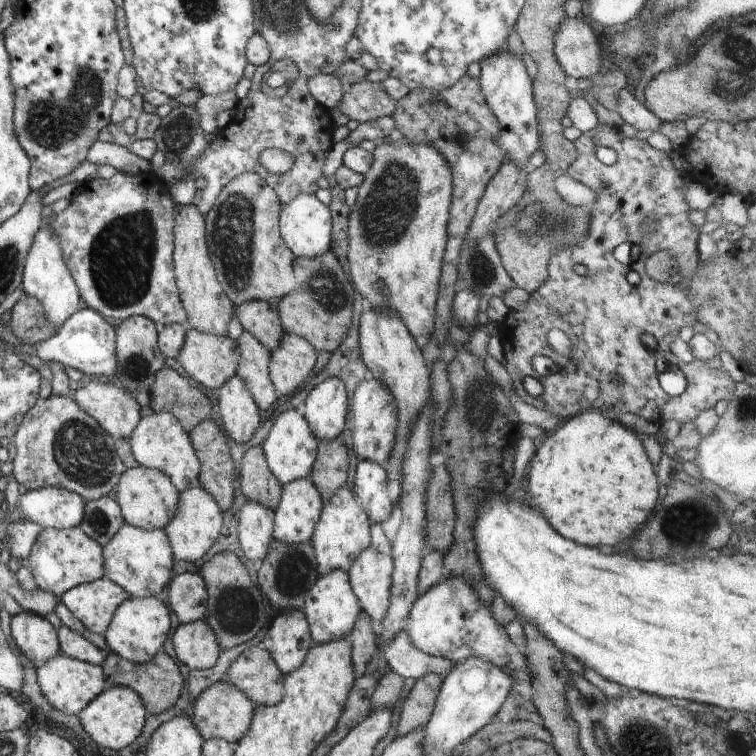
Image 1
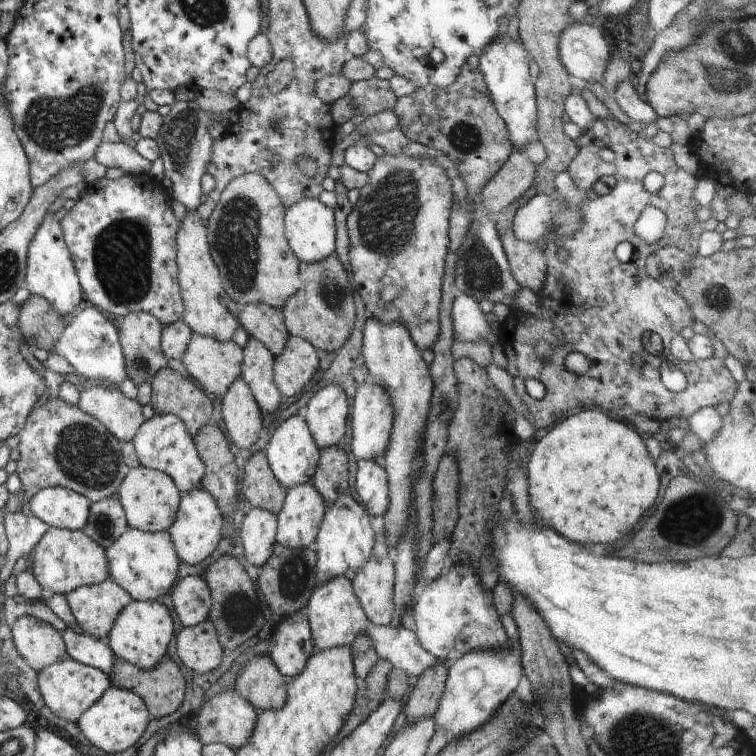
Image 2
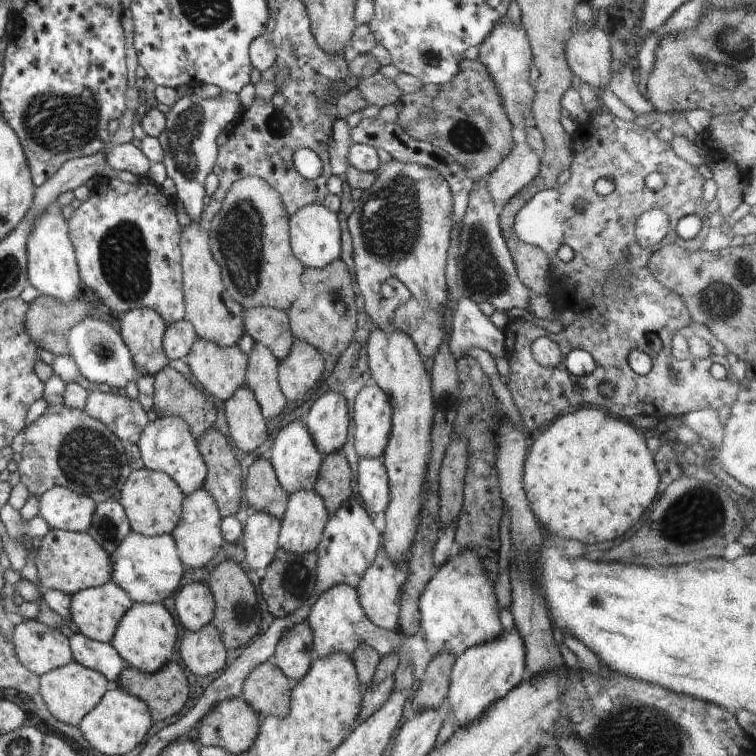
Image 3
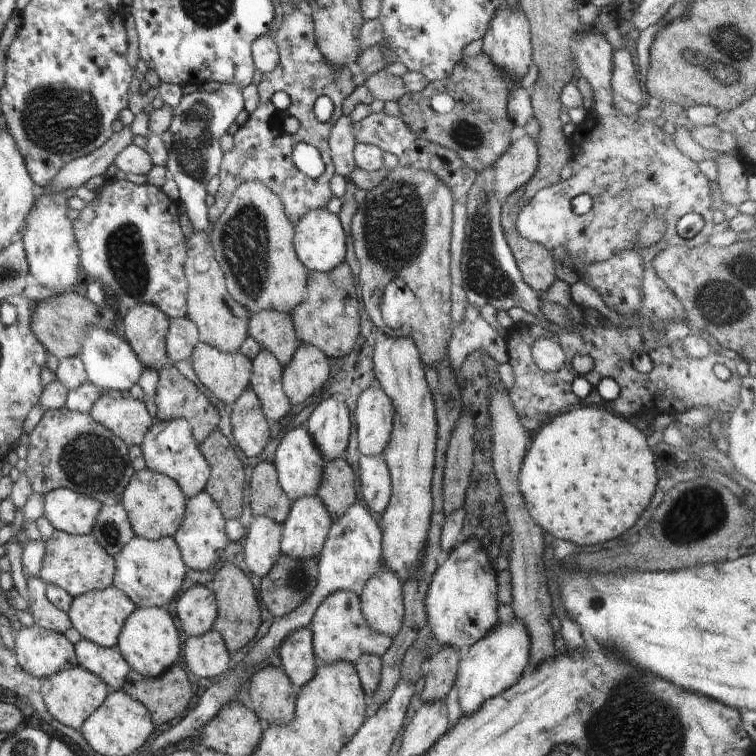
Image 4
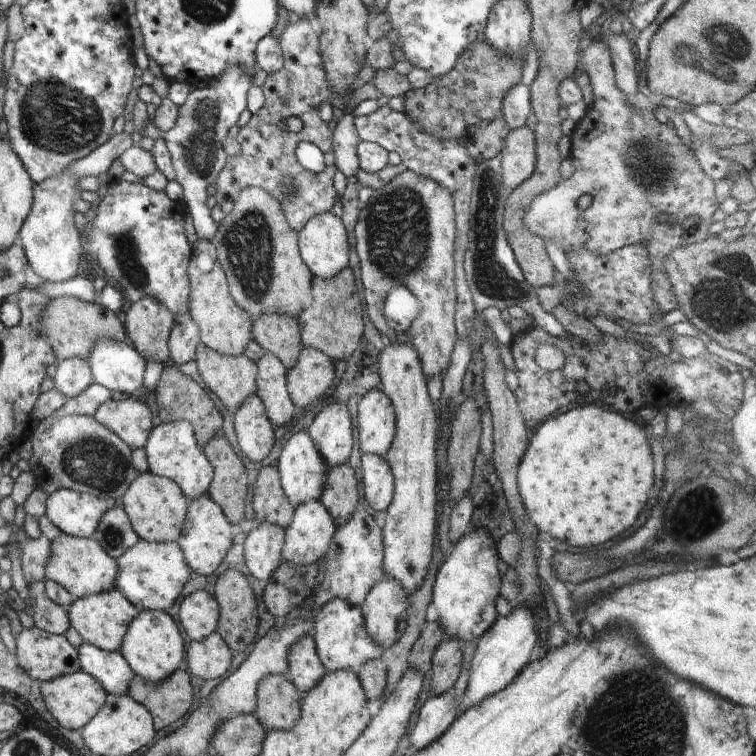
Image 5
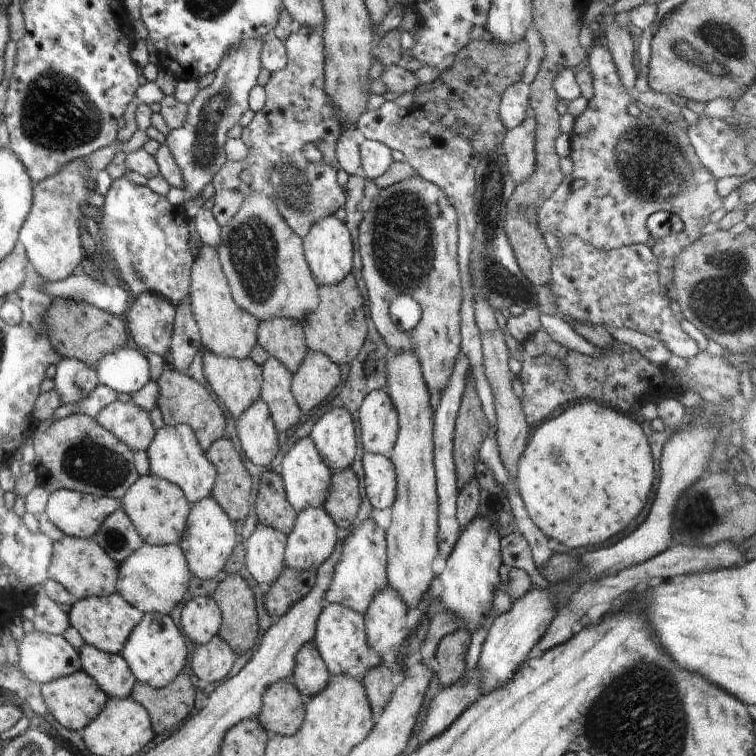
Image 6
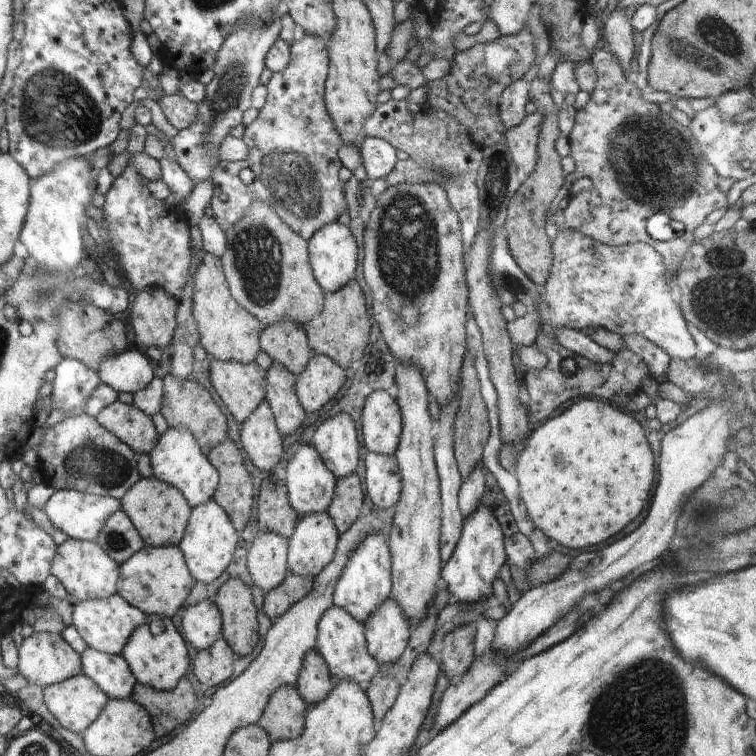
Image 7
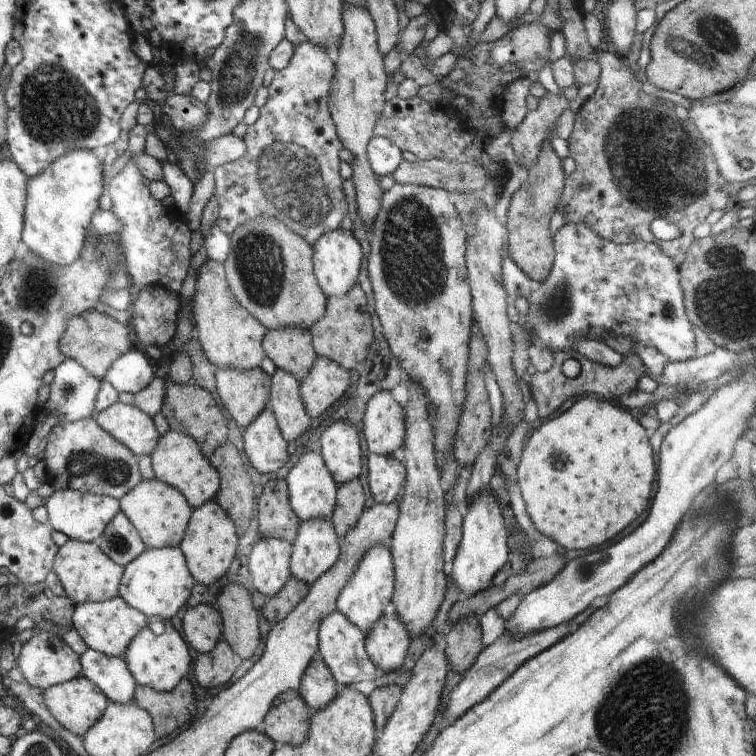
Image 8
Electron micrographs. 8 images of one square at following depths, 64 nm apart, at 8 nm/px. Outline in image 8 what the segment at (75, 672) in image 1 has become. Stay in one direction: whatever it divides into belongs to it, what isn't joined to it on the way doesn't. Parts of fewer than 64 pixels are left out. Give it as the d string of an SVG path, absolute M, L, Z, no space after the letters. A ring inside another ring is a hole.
M84 676L45 689L43 697L60 726L79 737L100 720L109 701L98 686Z

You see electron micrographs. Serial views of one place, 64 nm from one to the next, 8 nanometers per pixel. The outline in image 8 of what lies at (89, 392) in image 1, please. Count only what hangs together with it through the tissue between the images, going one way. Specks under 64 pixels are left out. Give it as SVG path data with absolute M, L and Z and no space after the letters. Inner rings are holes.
M116 401L94 415L102 430L126 445L139 457L150 457L158 446L160 434L151 416L134 405Z

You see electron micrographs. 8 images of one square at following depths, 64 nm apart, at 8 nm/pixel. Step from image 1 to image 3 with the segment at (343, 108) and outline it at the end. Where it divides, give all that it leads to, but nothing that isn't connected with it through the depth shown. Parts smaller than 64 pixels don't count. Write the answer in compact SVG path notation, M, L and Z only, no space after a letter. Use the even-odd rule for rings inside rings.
M379 72L360 79L356 88L368 107L378 106L381 109L384 106L396 104L402 96L393 80L385 78Z

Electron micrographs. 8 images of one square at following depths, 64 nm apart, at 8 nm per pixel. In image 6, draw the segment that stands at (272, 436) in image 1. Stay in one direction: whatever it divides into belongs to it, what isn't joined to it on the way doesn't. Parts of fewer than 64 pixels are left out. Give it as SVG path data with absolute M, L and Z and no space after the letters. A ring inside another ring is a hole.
M309 436L298 440L288 450L280 466L280 475L288 502L297 513L306 510L306 508L322 508L324 506L324 502L330 494L333 473L318 454Z

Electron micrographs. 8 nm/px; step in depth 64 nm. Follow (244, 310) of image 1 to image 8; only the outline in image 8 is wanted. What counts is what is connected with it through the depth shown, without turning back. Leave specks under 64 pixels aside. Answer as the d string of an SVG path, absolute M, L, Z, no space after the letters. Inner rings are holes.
M297 326L267 330L262 346L277 368L293 374L299 381L306 378L318 356L309 329Z

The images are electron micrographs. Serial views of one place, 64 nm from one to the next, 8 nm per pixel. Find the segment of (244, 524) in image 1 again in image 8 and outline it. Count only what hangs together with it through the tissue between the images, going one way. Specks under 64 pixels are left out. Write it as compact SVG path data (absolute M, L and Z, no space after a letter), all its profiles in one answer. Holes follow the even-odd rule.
M264 538L253 546L248 562L252 584L262 596L276 596L288 582L293 546L277 538Z

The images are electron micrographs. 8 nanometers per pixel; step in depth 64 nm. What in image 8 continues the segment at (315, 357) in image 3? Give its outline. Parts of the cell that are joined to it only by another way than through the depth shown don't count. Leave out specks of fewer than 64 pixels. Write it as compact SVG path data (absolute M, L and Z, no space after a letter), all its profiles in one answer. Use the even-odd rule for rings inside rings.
M317 356L304 380L299 381L304 408L316 424L322 414L350 388L350 372L333 359Z

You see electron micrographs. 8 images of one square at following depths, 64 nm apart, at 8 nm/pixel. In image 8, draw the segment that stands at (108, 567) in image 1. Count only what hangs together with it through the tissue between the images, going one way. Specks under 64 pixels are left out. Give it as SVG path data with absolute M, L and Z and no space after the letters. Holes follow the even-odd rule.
M180 547L148 548L134 558L130 564L123 566L120 579L119 596L132 608L142 612L148 618L161 618L170 621L178 610L186 604L192 594L195 580Z

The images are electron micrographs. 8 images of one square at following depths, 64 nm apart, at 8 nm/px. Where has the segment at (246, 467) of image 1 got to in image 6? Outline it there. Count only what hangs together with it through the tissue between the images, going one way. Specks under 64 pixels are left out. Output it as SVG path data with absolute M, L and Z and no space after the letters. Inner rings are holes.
M268 468L260 478L260 489L256 496L256 520L262 526L270 526L284 534L290 534L297 512L288 502L282 477L276 469Z

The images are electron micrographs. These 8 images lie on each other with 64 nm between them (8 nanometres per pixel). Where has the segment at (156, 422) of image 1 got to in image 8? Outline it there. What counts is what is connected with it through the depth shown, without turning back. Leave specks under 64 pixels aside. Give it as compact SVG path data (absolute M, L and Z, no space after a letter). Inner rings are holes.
M170 429L166 434L160 435L158 446L150 457L155 478L181 491L192 509L214 500L220 488L220 476L191 436Z

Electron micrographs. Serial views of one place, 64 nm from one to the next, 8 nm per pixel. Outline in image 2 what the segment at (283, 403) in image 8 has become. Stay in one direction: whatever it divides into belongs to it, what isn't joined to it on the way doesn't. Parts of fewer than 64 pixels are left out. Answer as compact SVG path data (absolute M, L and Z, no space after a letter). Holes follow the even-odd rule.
M249 338L243 348L240 378L250 388L261 413L272 413L281 402L273 380L274 357L258 340Z

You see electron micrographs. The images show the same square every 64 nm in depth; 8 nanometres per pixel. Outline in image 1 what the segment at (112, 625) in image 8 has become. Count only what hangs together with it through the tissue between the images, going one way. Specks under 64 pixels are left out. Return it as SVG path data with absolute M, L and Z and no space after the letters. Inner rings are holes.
M105 577L85 583L59 597L59 600L90 632L105 635L114 612L130 596Z

